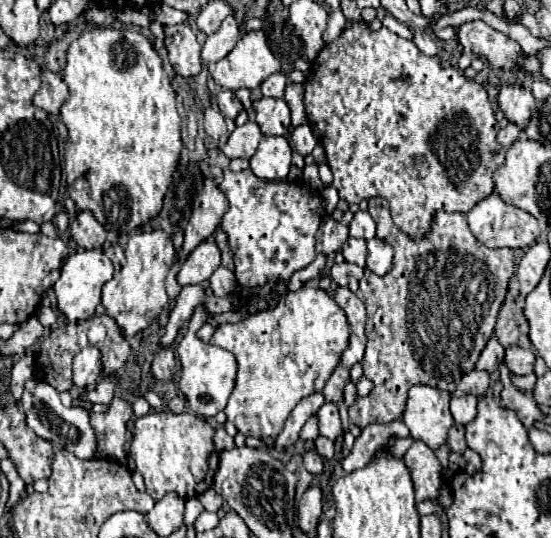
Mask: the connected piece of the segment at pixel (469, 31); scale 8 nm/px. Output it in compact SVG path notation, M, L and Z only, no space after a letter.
M471 21L457 29L463 49L485 57L495 69L511 69L521 59L521 45L483 21Z

